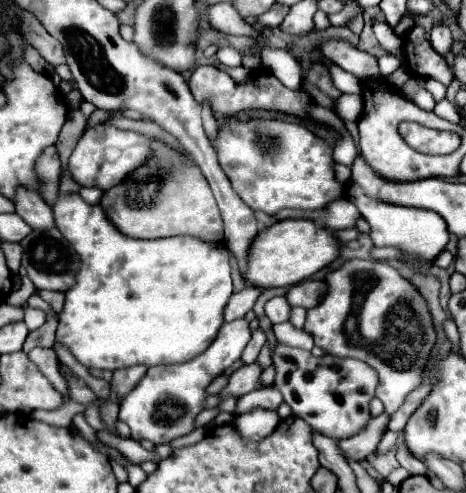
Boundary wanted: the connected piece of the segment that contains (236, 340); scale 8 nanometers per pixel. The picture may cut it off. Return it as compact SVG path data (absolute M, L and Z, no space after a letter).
M240 318L234 322L224 322L218 336L206 352L194 360L170 366L150 366L140 384L122 400L120 420L130 426L132 440L150 440L154 444L166 444L192 432L196 414L202 410L202 400L206 398L206 386L232 362L240 360L246 344L250 340L248 320Z

